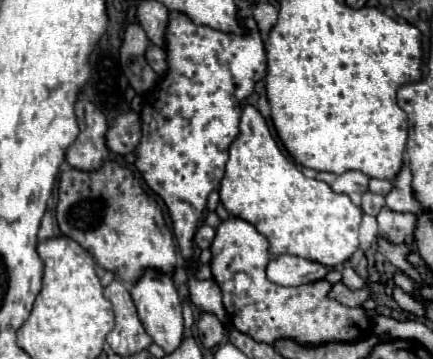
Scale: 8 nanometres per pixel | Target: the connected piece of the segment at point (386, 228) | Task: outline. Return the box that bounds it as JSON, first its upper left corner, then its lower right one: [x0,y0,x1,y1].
[377,208,417,244]

